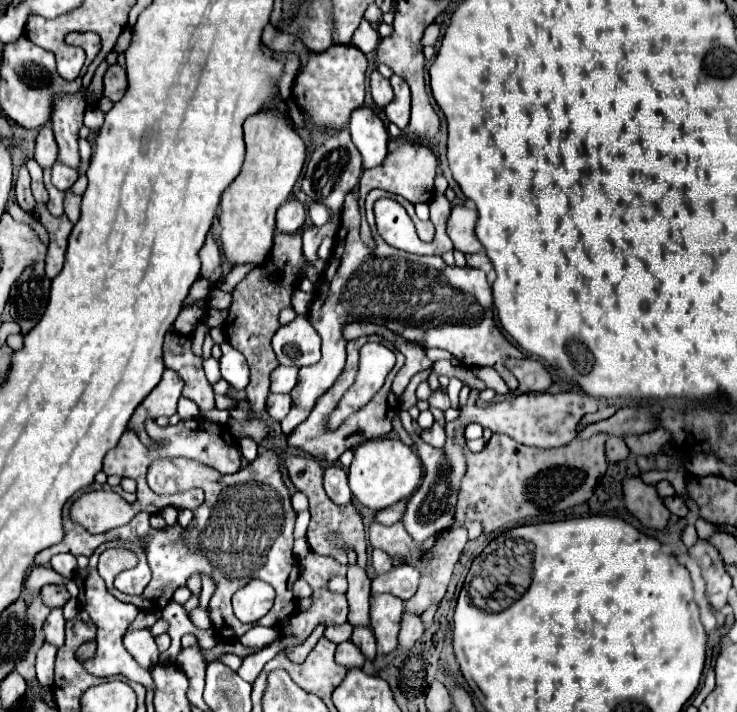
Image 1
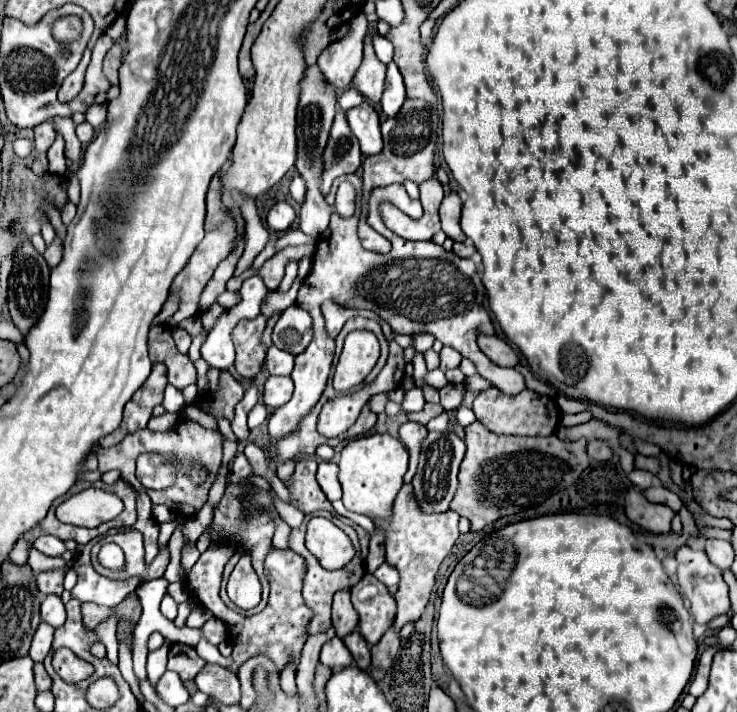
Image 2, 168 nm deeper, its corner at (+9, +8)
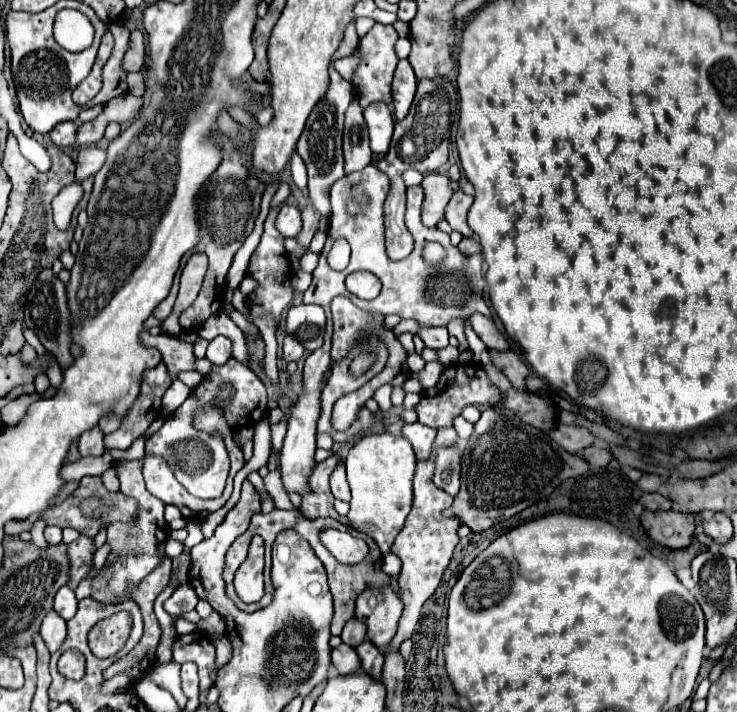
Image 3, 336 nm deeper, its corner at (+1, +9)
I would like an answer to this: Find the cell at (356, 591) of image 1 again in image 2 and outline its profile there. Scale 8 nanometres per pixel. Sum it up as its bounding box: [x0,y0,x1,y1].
[333,590,359,638]

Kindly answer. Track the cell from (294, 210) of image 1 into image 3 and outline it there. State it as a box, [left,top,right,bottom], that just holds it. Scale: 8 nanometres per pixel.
[277,203,301,237]

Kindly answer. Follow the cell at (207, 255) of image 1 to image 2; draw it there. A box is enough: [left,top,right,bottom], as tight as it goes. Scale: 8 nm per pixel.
[167,174,237,326]

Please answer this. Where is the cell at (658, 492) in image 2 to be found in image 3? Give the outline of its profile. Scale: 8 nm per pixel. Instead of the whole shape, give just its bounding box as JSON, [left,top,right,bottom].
[641,493,673,511]

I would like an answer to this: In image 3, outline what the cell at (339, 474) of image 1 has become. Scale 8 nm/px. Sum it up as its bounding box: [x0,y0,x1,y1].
[331,465,349,501]

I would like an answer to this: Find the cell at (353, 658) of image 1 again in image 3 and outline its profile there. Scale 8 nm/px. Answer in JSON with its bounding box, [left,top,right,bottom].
[331,643,361,675]

